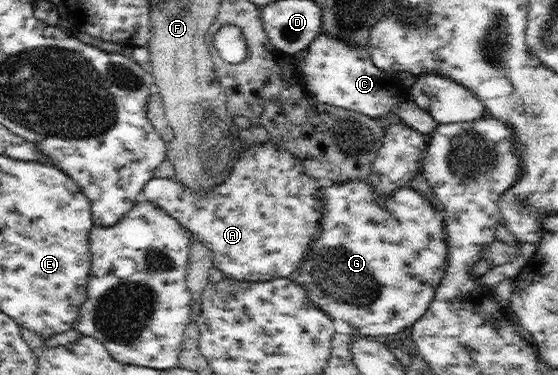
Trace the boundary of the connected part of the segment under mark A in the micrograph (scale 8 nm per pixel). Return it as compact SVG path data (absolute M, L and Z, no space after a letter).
M260 144L260 146L252 146L245 150L240 157L236 159L233 169L230 174L225 178L225 182L221 182L216 185L212 191L196 191L193 193L188 187L185 187L181 182L178 182L173 177L170 178L151 178L146 185L144 185L142 192L142 199L148 199L152 204L164 209L169 216L172 216L180 225L185 226L197 238L201 238L201 241L211 250L214 267L219 268L226 277L235 278L239 281L250 282L262 282L273 278L290 278L296 270L301 267L302 261L307 257L309 253L309 246L311 242L317 238L317 234L321 232L320 221L322 221L323 198L319 193L319 182L309 174L305 173L303 162L286 152L286 150L280 150L278 146L268 146L268 144Z

